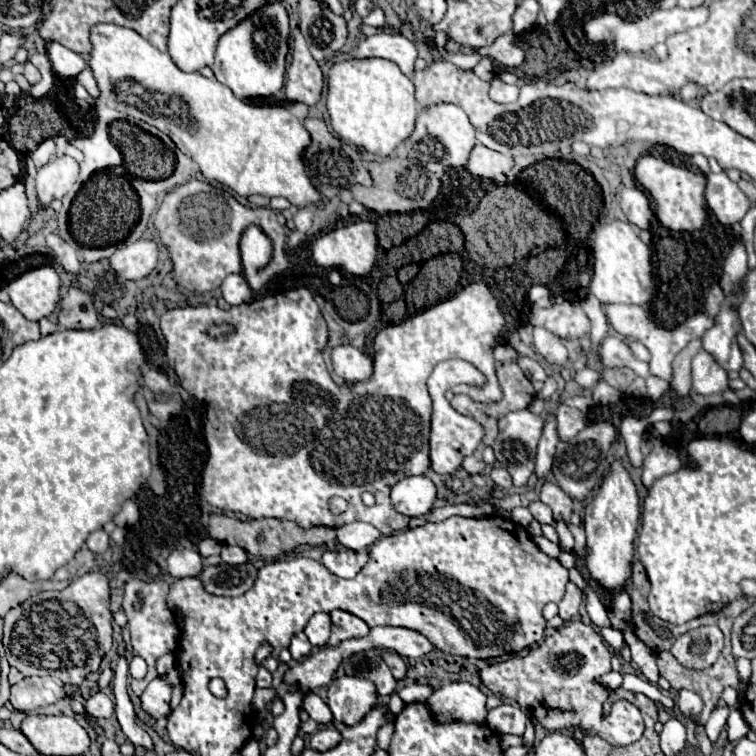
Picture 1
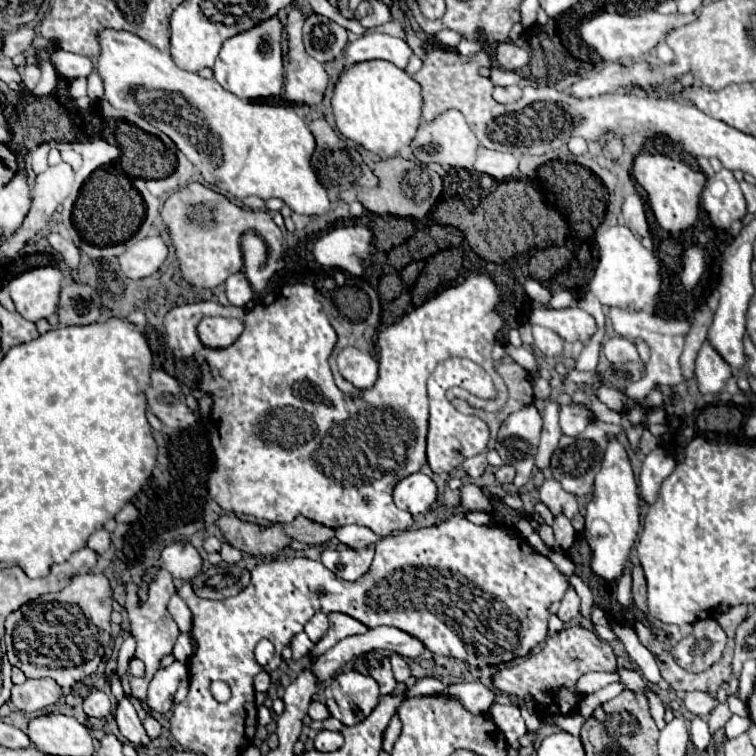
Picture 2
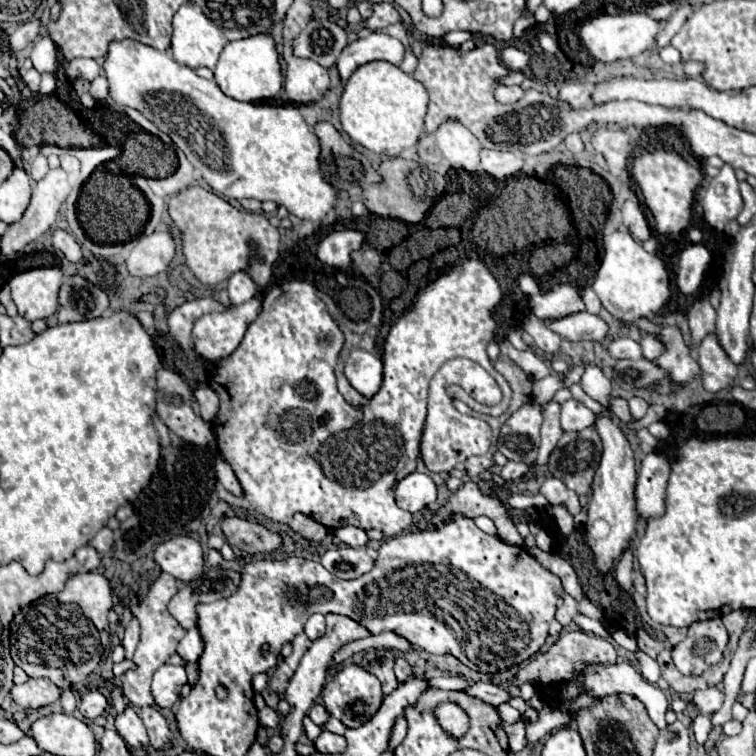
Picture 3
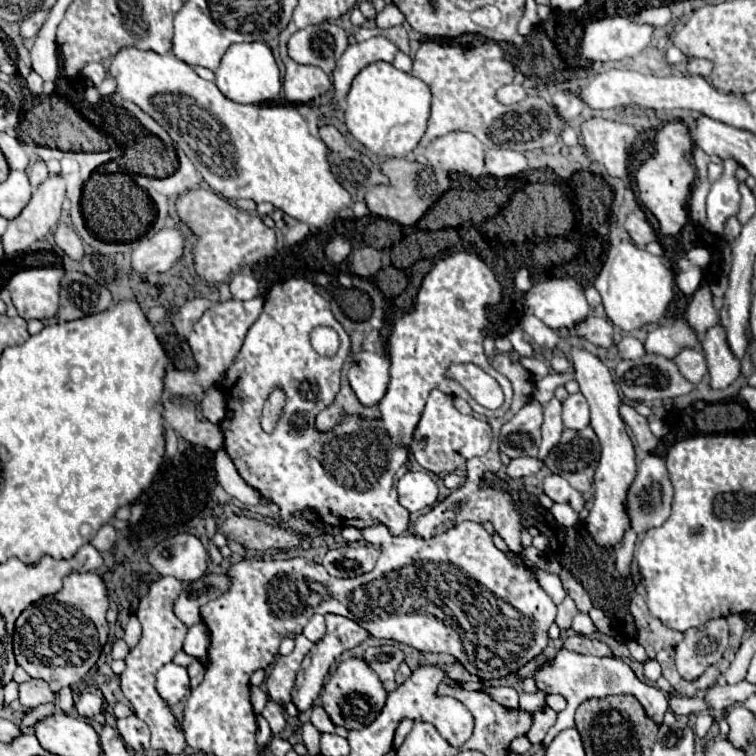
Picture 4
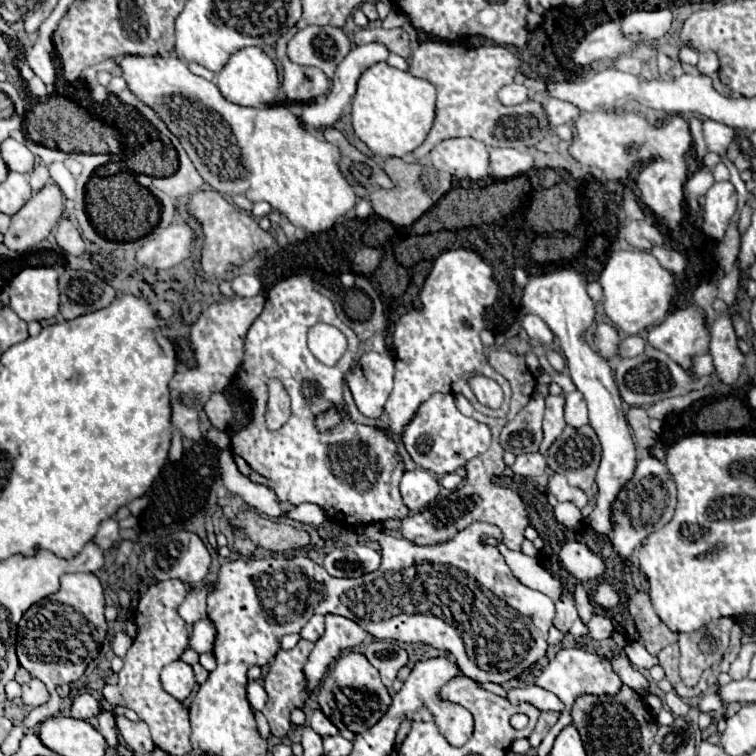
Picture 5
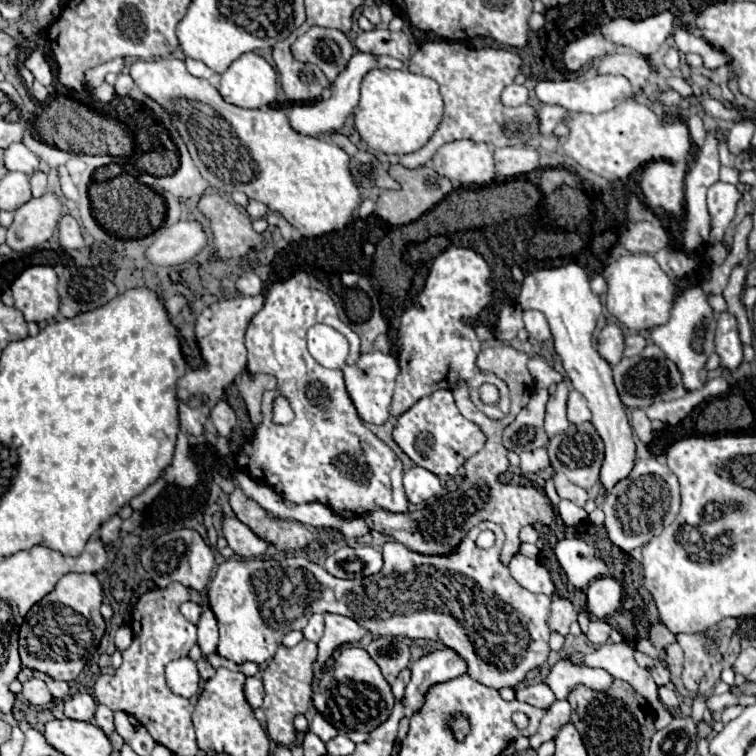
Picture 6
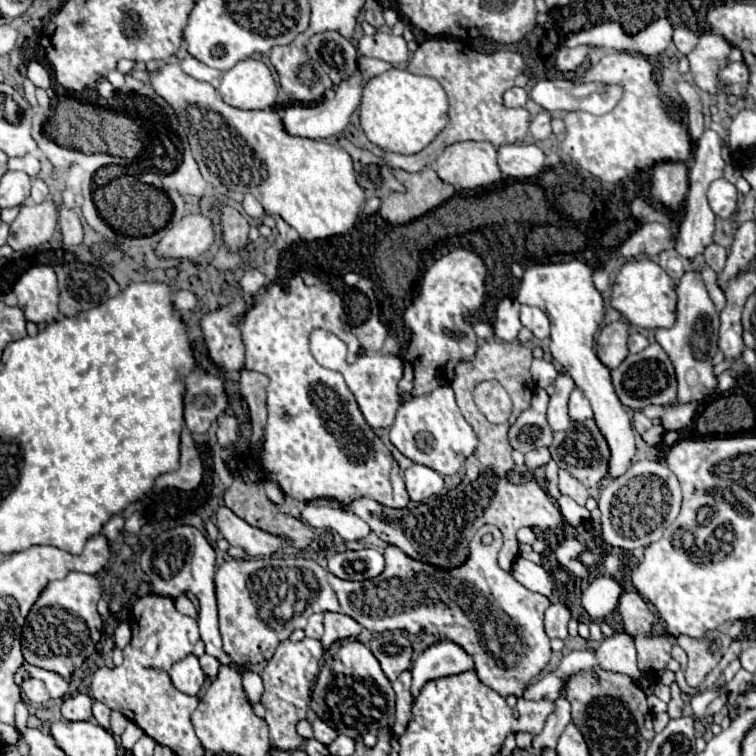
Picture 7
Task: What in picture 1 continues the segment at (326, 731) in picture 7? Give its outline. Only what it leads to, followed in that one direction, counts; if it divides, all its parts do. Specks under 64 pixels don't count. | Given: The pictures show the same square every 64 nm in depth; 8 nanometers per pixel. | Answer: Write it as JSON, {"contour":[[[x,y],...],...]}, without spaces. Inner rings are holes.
{"contour":[[[308,692],[306,698],[304,698],[304,710],[306,710],[306,712],[310,714],[310,718],[316,720],[318,724],[330,724],[330,722],[332,722],[332,712],[330,712],[328,704],[326,704],[320,696],[316,696],[316,694],[312,694],[312,692]]]}

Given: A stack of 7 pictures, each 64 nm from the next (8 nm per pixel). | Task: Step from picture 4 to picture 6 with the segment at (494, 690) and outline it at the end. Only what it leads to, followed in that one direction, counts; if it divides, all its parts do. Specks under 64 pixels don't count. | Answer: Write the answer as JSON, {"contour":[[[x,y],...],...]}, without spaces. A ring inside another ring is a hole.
{"contour":[[[540,682],[540,684],[530,684],[526,688],[516,688],[516,700],[548,708],[556,700],[556,696],[546,682]]]}

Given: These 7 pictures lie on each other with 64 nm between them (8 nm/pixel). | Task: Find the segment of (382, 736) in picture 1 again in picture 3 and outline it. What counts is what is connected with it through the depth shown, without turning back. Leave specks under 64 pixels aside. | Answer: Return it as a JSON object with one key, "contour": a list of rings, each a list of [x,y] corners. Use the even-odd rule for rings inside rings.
{"contour":[[[404,718],[396,720],[396,724],[394,724],[394,728],[392,728],[392,736],[390,736],[390,746],[388,746],[390,752],[406,738],[406,732],[408,732],[408,722],[406,722]]]}

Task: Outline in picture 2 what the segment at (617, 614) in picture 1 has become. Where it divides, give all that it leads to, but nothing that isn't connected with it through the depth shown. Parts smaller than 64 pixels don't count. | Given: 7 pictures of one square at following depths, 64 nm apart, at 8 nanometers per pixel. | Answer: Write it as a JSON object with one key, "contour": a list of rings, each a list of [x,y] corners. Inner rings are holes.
{"contour":[[[626,568],[622,572],[622,576],[618,578],[618,602],[622,606],[628,606],[630,604],[630,590],[632,590],[632,574],[630,570]]]}

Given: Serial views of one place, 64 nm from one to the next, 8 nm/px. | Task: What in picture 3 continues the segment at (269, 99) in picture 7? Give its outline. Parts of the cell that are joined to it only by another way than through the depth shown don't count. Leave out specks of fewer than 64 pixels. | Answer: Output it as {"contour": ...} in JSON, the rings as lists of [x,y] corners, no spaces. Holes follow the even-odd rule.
{"contour":[[[250,36],[248,40],[234,40],[224,48],[214,70],[220,90],[240,102],[256,102],[278,96],[282,88],[282,74],[278,54],[270,36]]]}

